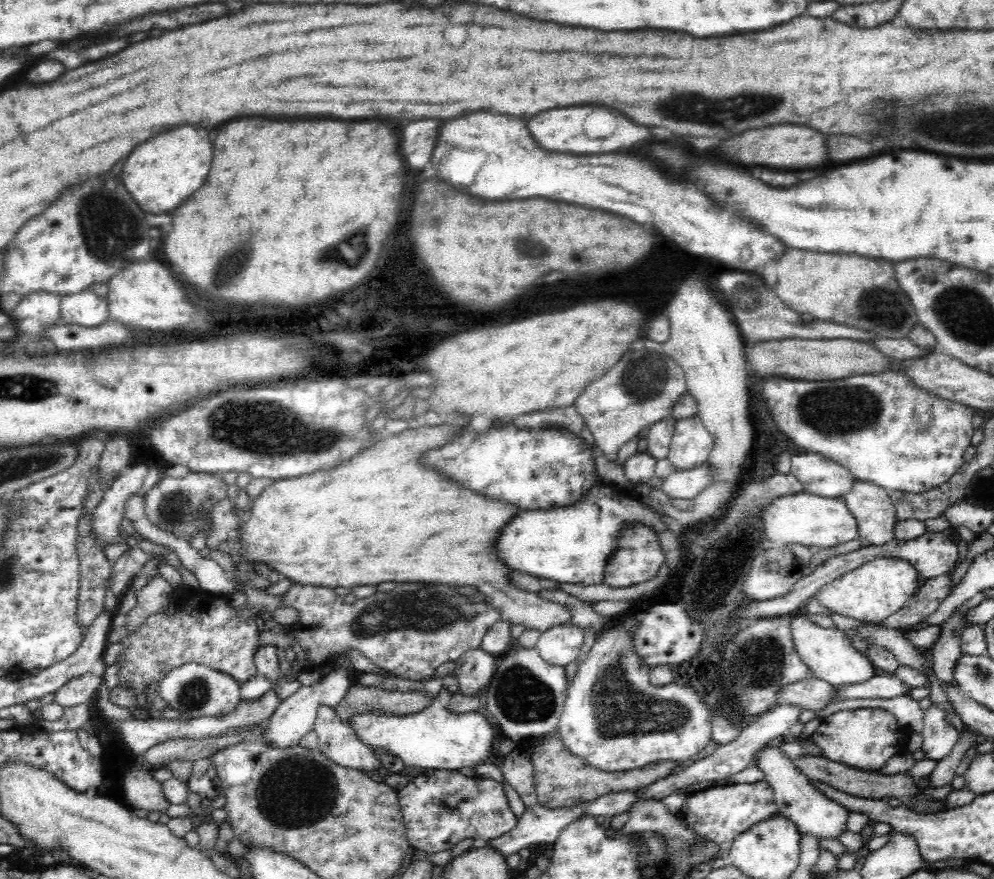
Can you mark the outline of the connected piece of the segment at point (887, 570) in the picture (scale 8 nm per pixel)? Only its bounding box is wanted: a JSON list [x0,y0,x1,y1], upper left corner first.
[815,557,920,625]

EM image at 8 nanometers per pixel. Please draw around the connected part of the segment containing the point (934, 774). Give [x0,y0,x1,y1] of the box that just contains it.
[928,731,978,788]

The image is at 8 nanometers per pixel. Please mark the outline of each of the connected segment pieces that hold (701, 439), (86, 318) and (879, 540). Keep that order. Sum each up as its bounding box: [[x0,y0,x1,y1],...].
[[667,414,714,471],[59,286,108,327],[843,481,896,547]]

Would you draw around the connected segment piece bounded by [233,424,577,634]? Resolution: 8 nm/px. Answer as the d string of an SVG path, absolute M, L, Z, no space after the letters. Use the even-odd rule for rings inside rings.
M446 424L444 426L432 426L432 427L421 427L416 430L406 430L402 434L387 435L383 441L378 441L373 447L366 449L365 451L359 452L357 455L350 457L347 461L344 461L341 465L334 467L327 471L318 471L314 474L304 475L298 478L291 479L280 479L272 482L262 490L262 493L254 500L250 514L244 522L241 522L238 529L233 533L233 537L239 541L244 542L244 548L239 551L234 557L234 560L241 562L246 561L252 564L255 568L256 565L266 564L272 570L275 570L278 574L281 574L284 578L290 580L290 584L308 585L316 587L326 587L334 589L338 586L342 588L354 588L354 586L376 586L376 584L382 584L382 582L438 582L438 584L450 584L454 586L462 586L470 584L470 586L476 586L484 596L487 596L486 603L498 610L501 610L501 620L511 622L511 624L523 624L526 629L538 630L541 634L556 628L556 626L566 626L565 624L572 623L576 624L576 620L573 618L572 613L561 604L556 602L544 601L540 599L536 593L530 591L520 590L518 587L514 587L508 583L506 574L512 570L508 569L506 565L498 562L498 557L494 553L494 544L496 544L496 536L500 534L500 528L504 524L508 524L508 521L514 514L518 512L518 507L506 502L498 502L498 500L492 500L492 498L484 498L482 494L474 494L462 486L456 486L452 480L448 480L446 476L442 474L436 474L434 470L426 470L426 468L420 468L418 460L420 460L420 454L430 450L430 448L436 448L436 446L442 446L446 442L450 442L454 436L461 432L458 426L452 426Z

